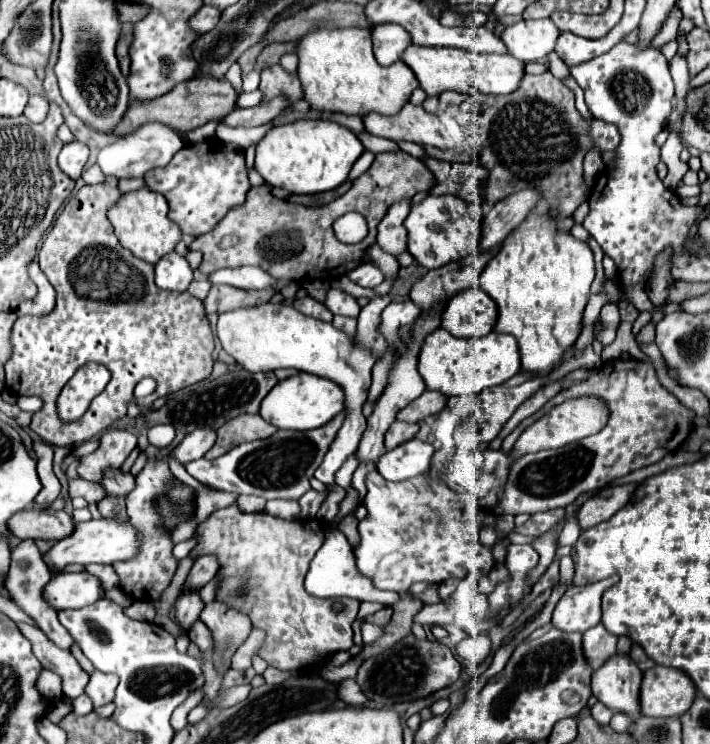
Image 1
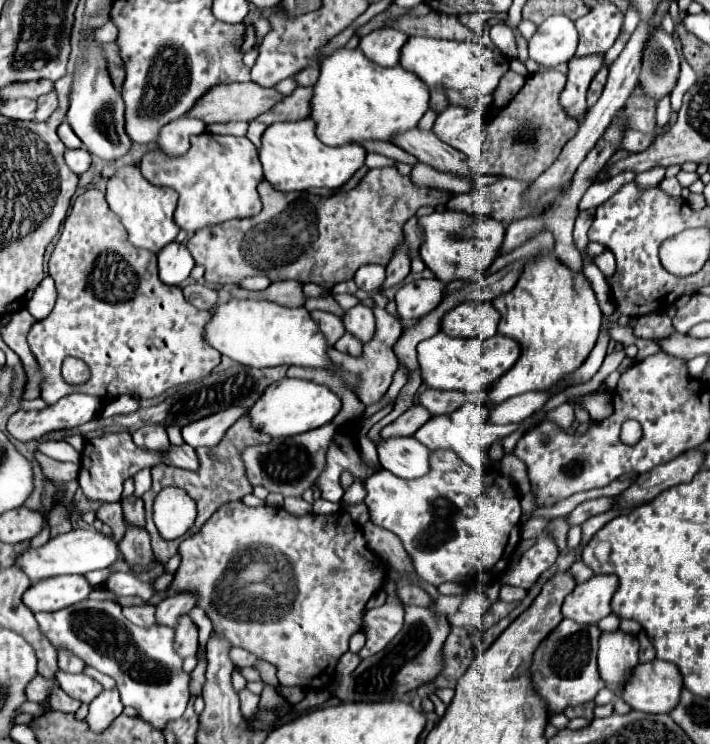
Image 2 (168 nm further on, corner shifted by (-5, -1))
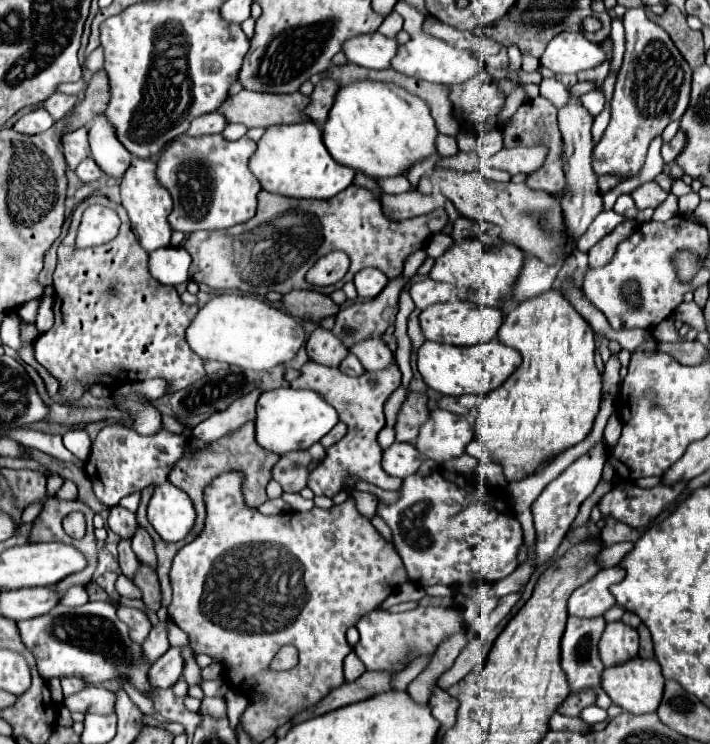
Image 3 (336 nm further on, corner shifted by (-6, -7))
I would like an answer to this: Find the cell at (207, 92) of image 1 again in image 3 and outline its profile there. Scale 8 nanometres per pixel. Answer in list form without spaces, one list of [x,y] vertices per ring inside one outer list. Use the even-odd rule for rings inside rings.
[[[239,91],[233,97],[227,97],[219,111],[227,117],[229,123],[243,123],[245,127],[271,127],[281,123],[301,123],[307,121],[305,107],[309,97],[303,93],[273,95],[273,93],[255,93]]]

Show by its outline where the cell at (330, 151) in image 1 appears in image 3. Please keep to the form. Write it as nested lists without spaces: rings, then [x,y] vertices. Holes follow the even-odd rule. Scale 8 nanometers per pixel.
[[[295,123],[295,125],[275,125],[267,127],[265,135],[257,143],[257,151],[249,159],[249,169],[261,183],[261,187],[269,193],[279,193],[287,197],[299,197],[299,199],[331,199],[343,189],[347,189],[355,177],[355,171],[349,167],[339,165],[323,145],[323,135],[321,129],[313,123]]]

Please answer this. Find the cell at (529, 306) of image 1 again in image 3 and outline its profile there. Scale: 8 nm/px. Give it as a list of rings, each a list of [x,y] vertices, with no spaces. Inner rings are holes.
[[[547,291],[513,307],[505,315],[497,337],[503,345],[517,349],[523,357],[523,363],[499,389],[483,397],[475,425],[475,439],[489,447],[491,461],[501,465],[505,479],[513,483],[537,473],[543,463],[549,463],[559,453],[575,447],[591,433],[601,403],[601,373],[595,365],[595,341],[591,325],[559,291]]]

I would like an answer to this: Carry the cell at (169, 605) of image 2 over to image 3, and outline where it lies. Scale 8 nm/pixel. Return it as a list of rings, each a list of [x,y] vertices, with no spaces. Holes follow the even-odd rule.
[[[159,623],[157,627],[151,629],[149,637],[143,641],[143,657],[147,657],[147,661],[157,661],[167,649],[169,649],[167,631],[165,625]]]

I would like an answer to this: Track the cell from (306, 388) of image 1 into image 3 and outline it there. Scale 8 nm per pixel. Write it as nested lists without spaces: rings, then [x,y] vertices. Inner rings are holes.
[[[273,389],[263,391],[257,401],[257,419],[255,419],[255,437],[257,443],[277,455],[307,449],[313,443],[317,443],[323,435],[327,435],[335,425],[339,417],[337,411],[317,393],[305,391],[305,389]]]

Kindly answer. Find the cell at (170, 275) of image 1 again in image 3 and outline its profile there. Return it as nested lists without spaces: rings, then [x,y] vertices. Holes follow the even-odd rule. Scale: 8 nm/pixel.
[[[163,247],[149,253],[149,273],[163,285],[179,285],[189,279],[187,271],[191,265],[191,255],[183,247]]]

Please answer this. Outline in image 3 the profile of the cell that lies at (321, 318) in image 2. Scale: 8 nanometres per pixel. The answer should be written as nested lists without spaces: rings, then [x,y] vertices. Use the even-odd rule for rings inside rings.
[[[317,327],[307,341],[307,357],[309,361],[319,361],[319,365],[339,367],[345,355],[347,349],[343,343],[331,331],[325,331],[321,327]]]

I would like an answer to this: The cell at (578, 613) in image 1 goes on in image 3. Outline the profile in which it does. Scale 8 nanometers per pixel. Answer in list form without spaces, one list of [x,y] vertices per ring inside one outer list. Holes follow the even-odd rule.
[[[623,567],[601,569],[589,583],[577,587],[569,597],[569,615],[599,617],[615,605],[615,597],[609,593],[609,585],[625,577]]]

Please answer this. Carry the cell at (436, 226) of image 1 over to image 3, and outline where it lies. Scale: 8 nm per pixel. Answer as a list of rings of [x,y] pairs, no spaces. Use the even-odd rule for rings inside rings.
[[[465,239],[461,243],[455,243],[445,255],[435,261],[429,277],[455,285],[459,299],[469,299],[481,305],[503,309],[499,301],[507,297],[511,285],[515,285],[515,277],[519,277],[519,269],[523,267],[523,257],[525,253],[511,243],[495,241],[491,247],[487,247],[479,239]]]

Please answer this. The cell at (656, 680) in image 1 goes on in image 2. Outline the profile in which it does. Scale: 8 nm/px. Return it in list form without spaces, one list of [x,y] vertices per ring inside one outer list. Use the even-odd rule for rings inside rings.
[[[654,659],[652,663],[640,663],[634,669],[622,699],[642,713],[670,713],[678,705],[682,687],[684,683],[682,675],[678,675],[678,667]]]

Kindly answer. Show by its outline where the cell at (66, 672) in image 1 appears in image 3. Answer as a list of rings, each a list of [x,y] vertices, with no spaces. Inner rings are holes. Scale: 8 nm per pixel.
[[[89,685],[81,693],[71,695],[65,699],[65,707],[69,711],[81,711],[81,713],[95,713],[95,715],[107,715],[115,713],[115,693],[105,687]]]

